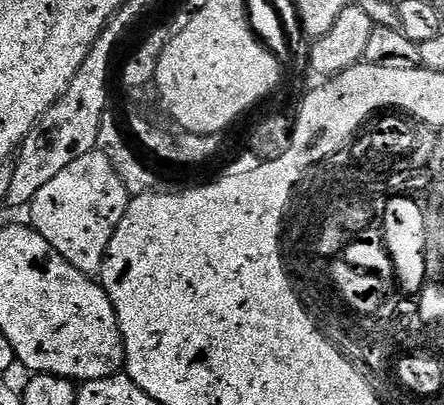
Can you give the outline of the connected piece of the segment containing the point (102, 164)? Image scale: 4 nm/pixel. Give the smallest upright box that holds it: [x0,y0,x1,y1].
[30,151,129,275]

